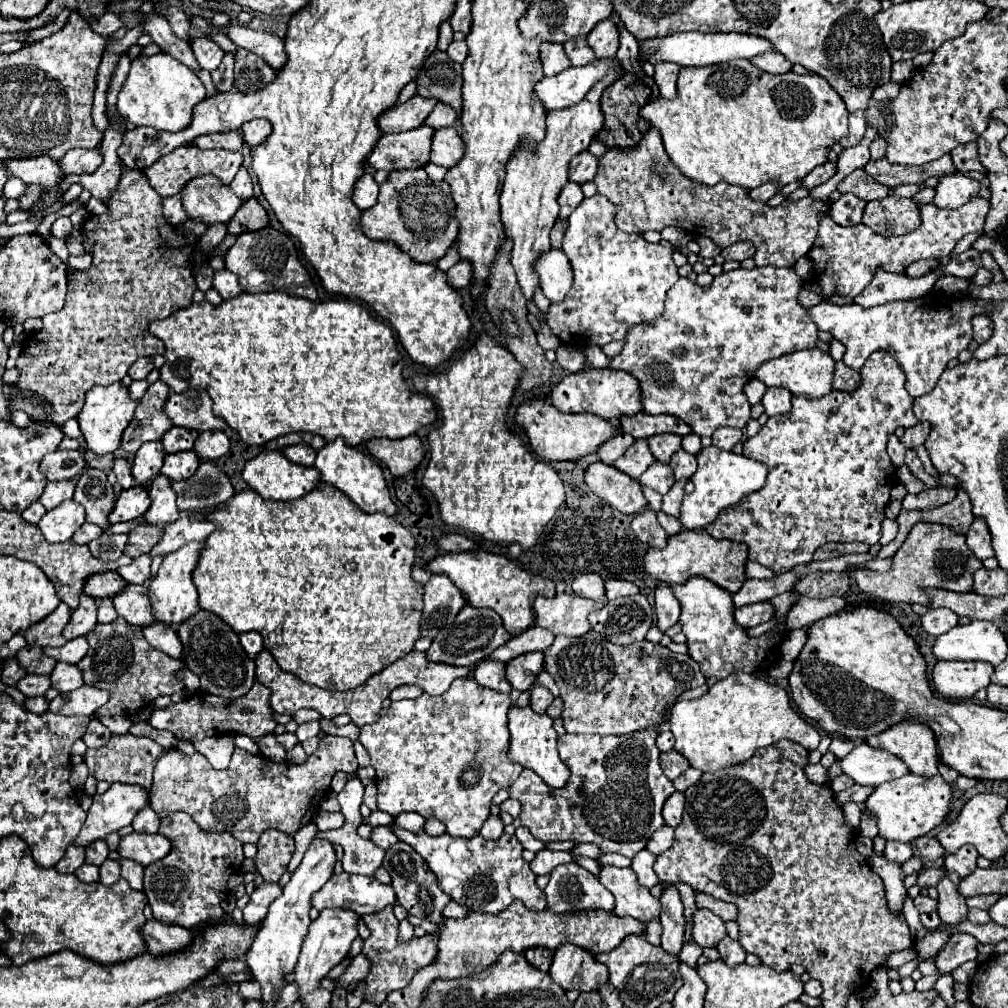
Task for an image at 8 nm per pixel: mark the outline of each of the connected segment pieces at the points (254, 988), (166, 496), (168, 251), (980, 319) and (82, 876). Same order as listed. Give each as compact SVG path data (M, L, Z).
M255 980L239 982L237 986L239 986L239 992L241 992L241 996L243 996L245 1000L249 1000L249 998L257 998L257 1000L261 1000L261 988L259 988L259 984L257 984Z
M157 476L149 482L149 498L151 506L149 512L145 512L145 520L155 526L167 526L173 520L179 518L179 510L175 506L175 492L169 486L169 480L165 476Z
M123 166L119 188L113 192L111 202L107 204L109 212L101 216L89 216L83 224L87 236L85 250L93 254L93 266L85 272L77 272L69 282L65 306L43 318L43 328L31 334L23 346L23 352L17 360L21 378L17 384L29 388L31 392L45 396L53 404L49 420L57 426L77 416L83 408L85 392L93 386L109 386L119 382L129 366L141 356L163 354L163 342L149 334L149 322L167 318L179 308L187 308L193 302L193 292L197 290L195 278L189 268L191 254L195 250L197 238L193 234L183 234L165 224L161 216L161 196L153 192L151 184L145 180L141 170L129 170Z
M975 316L973 318L973 338L983 344L985 340L989 340L989 336L993 334L993 322L987 316Z
M83 864L83 866L75 872L75 876L77 876L79 880L87 882L87 884L91 884L91 882L99 882L99 868L93 866L93 864Z

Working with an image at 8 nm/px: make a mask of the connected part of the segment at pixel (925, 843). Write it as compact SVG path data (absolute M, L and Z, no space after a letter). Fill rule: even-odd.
M921 836L915 840L915 846L917 846L917 852L919 856L925 860L925 862L933 862L937 858L943 858L947 852L945 848L939 844L939 840L935 838L929 838L929 836Z

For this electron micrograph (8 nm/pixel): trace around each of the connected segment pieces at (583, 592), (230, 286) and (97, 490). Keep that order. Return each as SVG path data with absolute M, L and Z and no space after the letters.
M585 572L585 574L577 576L571 586L577 596L605 604L605 582L595 572Z
M217 270L213 276L213 288L223 296L223 298L233 298L241 294L241 286L237 282L237 276L233 276L229 270Z
M95 468L85 470L77 480L73 500L85 508L89 522L101 528L109 526L107 516L115 504L115 494L113 494L113 486L107 482L105 472Z

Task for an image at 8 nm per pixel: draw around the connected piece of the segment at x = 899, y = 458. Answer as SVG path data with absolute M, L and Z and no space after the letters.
M893 434L893 436L889 436L889 440L887 440L887 452L889 452L889 456L891 456L891 462L893 462L895 466L901 466L907 450L905 450L905 446L899 442L899 438Z

